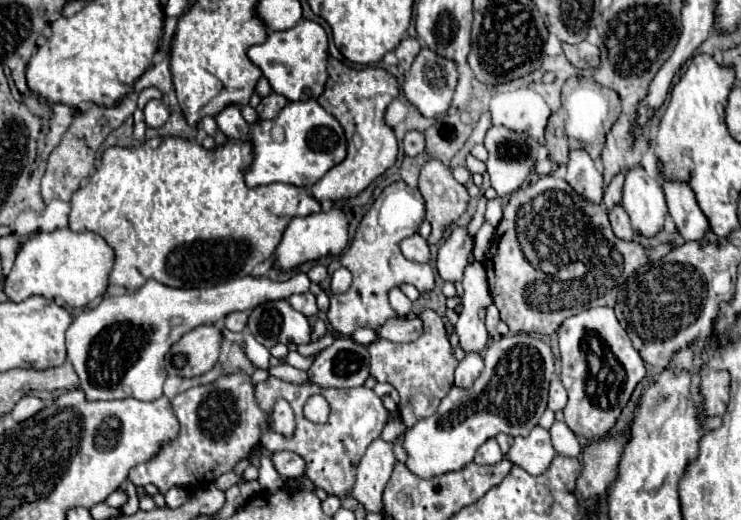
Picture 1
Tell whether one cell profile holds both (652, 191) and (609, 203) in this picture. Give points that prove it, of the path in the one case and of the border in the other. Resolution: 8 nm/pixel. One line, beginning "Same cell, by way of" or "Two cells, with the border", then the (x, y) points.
Two cells, with the border (621, 205), (623, 198), (623, 187), (626, 179), (627, 170)

